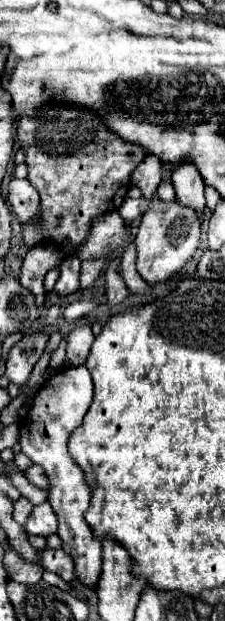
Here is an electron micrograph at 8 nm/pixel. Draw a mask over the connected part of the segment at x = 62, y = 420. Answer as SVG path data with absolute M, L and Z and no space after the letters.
M86 365L64 367L60 373L56 373L50 379L48 385L44 385L36 393L28 415L20 423L22 453L28 455L32 463L42 465L48 475L46 497L58 517L56 533L62 539L62 549L74 561L76 579L88 589L96 589L96 583L100 577L102 545L100 545L100 539L92 535L90 525L84 521L84 511L88 509L88 503L90 503L90 489L84 483L84 473L80 471L80 467L72 461L68 453L66 435L72 435L72 431L82 425L82 419L92 403L92 397L94 397L94 383L92 383L88 367Z

